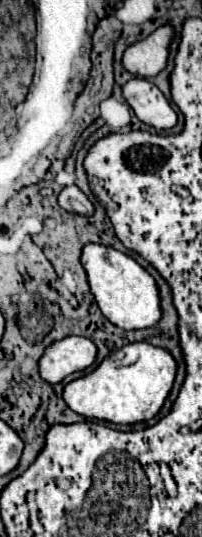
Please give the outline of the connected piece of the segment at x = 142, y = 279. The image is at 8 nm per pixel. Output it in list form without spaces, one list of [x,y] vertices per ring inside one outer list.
[[[85,244],[81,254],[81,264],[87,272],[91,294],[101,310],[101,314],[115,326],[123,330],[139,330],[149,328],[161,318],[159,296],[153,276],[141,268],[131,256],[103,244]]]

